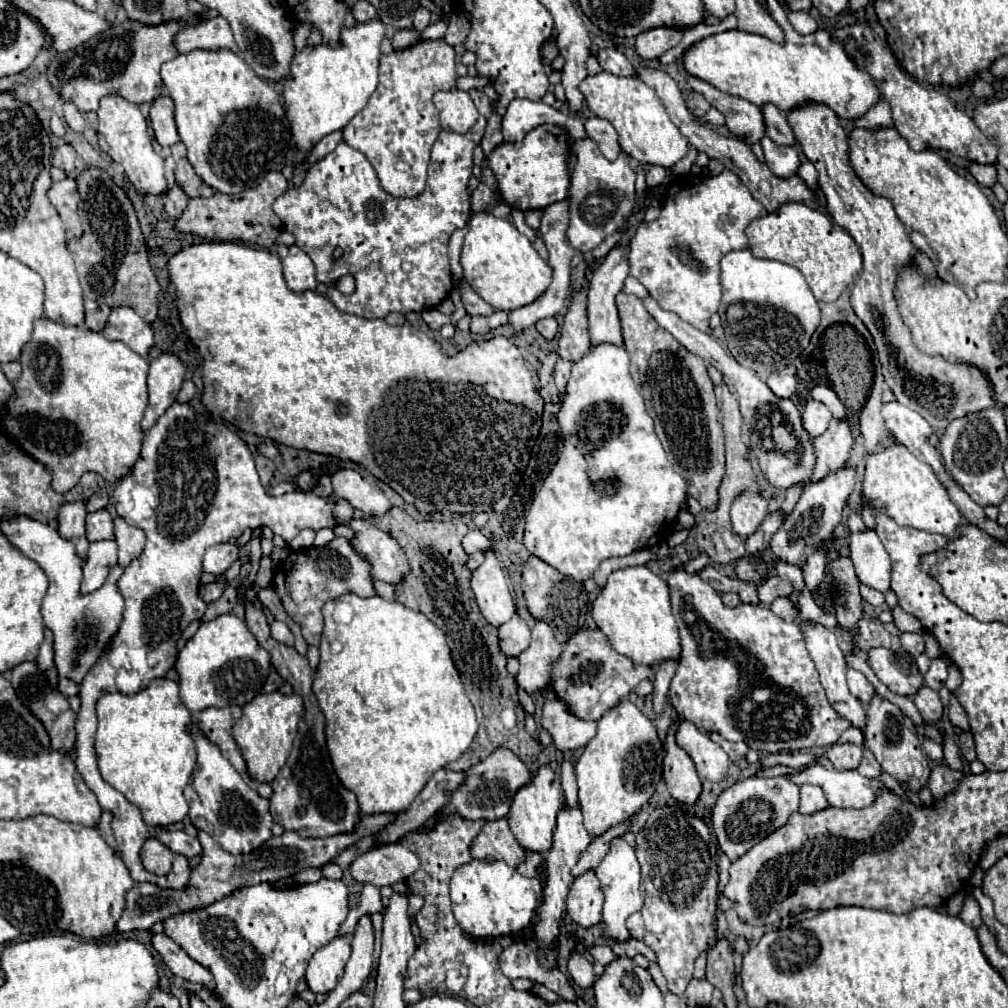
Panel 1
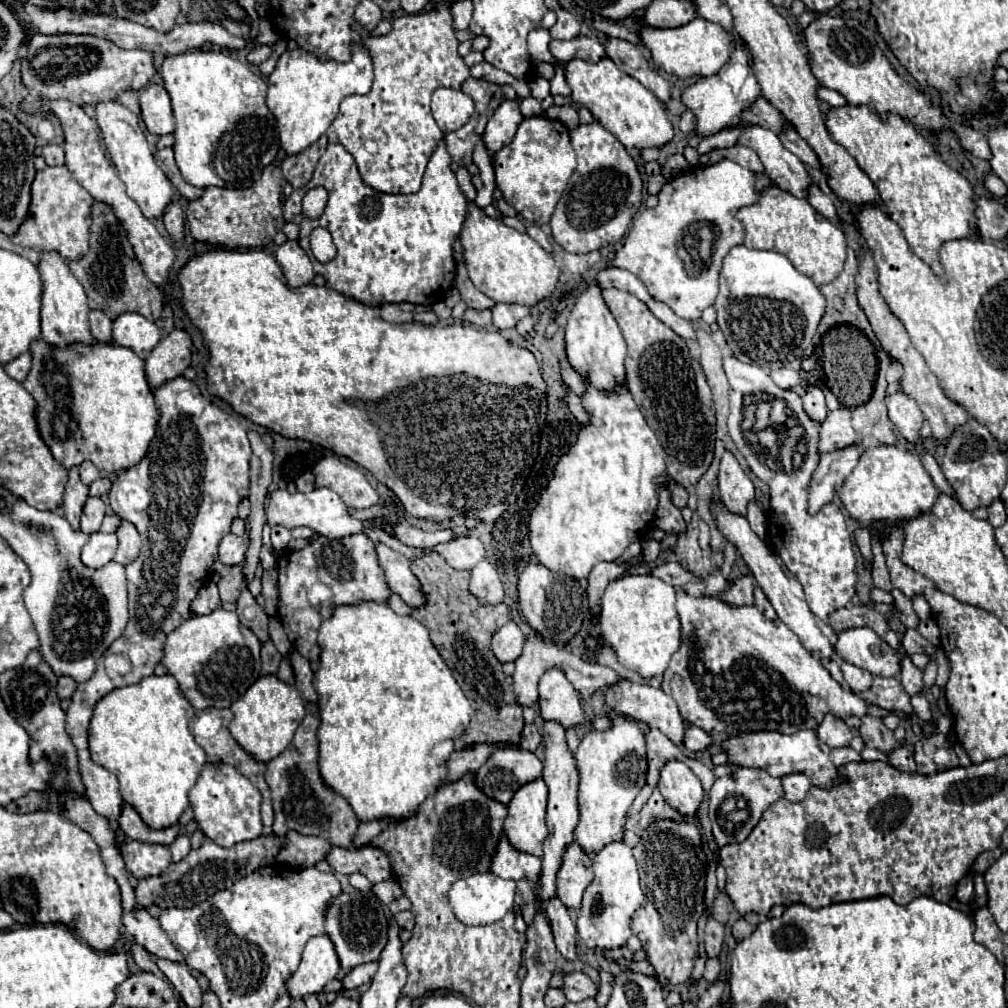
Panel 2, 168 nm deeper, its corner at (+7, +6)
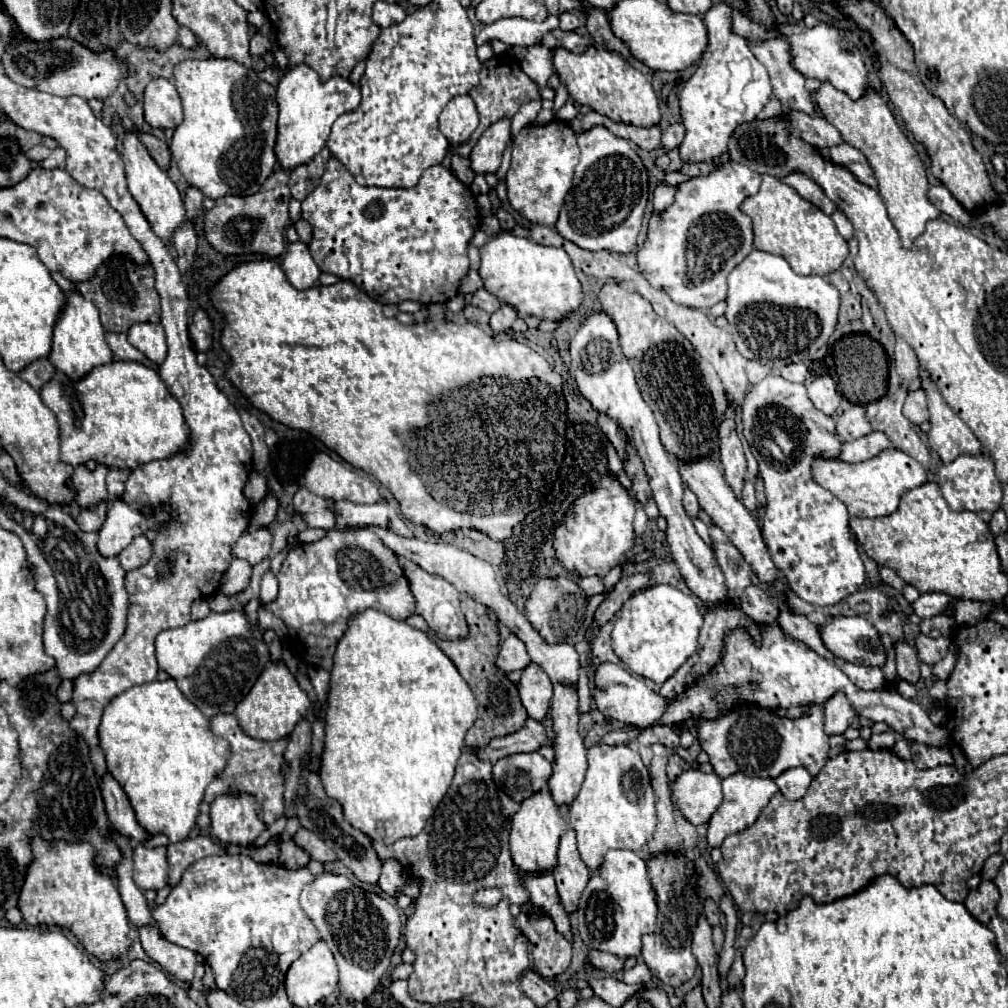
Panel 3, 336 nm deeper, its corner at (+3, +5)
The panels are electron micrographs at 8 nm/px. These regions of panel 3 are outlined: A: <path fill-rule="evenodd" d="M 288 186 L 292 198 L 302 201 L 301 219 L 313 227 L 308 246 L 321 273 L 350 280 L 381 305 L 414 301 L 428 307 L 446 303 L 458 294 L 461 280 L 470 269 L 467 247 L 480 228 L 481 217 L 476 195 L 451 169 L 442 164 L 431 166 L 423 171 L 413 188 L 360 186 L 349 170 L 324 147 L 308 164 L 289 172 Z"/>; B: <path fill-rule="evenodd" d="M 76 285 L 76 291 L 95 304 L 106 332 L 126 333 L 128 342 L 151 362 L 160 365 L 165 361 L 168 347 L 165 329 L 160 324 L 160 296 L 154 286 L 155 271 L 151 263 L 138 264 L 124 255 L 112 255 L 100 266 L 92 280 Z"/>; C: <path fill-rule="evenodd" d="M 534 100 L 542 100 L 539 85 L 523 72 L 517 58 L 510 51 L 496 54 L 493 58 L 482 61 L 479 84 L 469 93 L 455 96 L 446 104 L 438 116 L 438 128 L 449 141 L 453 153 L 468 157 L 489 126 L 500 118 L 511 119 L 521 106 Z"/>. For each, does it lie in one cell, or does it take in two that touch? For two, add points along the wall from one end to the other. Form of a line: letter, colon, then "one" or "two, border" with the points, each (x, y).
A: two, border (330, 156), (324, 165), (324, 172), (320, 177), (320, 182), (301, 200)
B: two, border (159, 323), (149, 321), (136, 322), (125, 332)
C: two, border (468, 93), (476, 108), (479, 121), (464, 143), (451, 148)

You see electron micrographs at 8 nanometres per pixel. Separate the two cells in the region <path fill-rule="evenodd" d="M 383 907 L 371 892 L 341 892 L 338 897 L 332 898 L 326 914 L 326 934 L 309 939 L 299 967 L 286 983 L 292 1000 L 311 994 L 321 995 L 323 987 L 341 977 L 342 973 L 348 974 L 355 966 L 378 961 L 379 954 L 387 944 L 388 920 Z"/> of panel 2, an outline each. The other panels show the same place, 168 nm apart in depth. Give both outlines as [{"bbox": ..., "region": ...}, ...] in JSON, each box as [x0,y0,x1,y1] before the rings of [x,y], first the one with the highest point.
[{"bbox":[325,892,388,974],"region":[[[341,892],[338,897],[332,898],[331,906],[327,909],[325,930],[332,945],[335,945],[341,973],[348,974],[355,966],[378,961],[379,954],[387,944],[388,920],[383,907],[371,892]]]},{"bbox":[286,934,342,1000],"region":[[[324,934],[313,937],[305,945],[299,967],[286,983],[287,992],[292,1000],[304,998],[311,994],[321,995],[321,990],[329,981],[341,977],[341,970],[342,967],[337,952],[335,952],[335,945],[332,945],[329,936]]]}]

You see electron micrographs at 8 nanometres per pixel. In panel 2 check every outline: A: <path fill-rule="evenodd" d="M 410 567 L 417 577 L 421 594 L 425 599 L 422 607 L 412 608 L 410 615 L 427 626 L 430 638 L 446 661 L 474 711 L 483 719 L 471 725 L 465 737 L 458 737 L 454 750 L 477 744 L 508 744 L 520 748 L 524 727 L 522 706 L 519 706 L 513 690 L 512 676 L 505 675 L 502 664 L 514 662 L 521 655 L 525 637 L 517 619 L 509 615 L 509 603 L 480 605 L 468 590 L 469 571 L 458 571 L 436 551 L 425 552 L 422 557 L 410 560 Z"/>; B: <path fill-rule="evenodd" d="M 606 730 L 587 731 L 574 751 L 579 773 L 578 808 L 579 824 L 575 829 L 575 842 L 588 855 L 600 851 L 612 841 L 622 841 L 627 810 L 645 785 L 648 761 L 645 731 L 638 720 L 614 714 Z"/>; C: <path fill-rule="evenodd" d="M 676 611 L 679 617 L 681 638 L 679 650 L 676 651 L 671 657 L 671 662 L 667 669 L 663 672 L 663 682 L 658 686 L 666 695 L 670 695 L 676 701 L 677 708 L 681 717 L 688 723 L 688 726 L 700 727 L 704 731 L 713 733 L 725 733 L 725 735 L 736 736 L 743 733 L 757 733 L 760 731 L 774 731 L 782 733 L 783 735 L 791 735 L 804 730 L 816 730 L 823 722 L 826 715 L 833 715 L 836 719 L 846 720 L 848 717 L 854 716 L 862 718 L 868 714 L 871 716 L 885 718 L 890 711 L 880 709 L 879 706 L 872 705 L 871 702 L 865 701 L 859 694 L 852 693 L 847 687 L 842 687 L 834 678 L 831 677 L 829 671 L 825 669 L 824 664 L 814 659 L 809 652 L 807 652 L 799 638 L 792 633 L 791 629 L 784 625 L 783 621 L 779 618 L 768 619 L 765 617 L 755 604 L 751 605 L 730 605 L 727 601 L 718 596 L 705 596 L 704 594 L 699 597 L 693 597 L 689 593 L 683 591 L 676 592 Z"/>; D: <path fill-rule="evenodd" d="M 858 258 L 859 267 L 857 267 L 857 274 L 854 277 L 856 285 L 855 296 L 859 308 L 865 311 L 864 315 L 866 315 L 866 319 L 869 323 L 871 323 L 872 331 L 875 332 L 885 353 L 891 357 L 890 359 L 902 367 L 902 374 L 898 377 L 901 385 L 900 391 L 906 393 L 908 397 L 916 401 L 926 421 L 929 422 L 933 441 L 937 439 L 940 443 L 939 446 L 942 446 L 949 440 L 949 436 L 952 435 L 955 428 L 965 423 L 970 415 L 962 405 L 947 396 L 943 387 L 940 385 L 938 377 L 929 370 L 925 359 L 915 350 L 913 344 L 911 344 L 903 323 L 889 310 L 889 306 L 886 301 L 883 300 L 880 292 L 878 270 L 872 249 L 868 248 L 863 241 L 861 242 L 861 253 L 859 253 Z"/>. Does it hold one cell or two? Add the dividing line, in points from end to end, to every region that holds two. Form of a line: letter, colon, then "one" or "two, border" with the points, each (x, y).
A: two, border (512, 618), (497, 628), (490, 636), (490, 649), (501, 664)
B: one
C: one
D: one

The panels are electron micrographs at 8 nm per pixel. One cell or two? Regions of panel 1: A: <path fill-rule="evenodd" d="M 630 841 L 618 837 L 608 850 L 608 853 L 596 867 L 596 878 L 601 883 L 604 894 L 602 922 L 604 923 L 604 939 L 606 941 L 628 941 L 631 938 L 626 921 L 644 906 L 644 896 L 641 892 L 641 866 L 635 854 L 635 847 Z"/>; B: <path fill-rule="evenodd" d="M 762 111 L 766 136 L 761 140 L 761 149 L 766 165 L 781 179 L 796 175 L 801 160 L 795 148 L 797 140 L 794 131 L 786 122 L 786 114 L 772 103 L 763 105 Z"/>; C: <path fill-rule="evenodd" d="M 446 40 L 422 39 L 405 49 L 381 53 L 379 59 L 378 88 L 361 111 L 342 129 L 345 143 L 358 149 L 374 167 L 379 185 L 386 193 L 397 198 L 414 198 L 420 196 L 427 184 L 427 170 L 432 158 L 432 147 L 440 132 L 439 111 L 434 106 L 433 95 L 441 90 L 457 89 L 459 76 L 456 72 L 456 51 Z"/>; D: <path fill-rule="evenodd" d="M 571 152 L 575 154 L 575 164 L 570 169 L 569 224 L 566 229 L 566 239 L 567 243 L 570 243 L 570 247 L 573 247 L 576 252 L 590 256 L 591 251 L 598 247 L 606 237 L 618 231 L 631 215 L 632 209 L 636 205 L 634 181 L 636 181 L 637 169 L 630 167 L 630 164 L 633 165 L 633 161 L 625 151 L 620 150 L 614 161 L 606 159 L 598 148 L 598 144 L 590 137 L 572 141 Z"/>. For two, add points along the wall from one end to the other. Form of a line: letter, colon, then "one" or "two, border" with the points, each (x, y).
A: one
B: two, border (766, 136), (769, 136), (779, 144), (794, 146)
C: one
D: one

